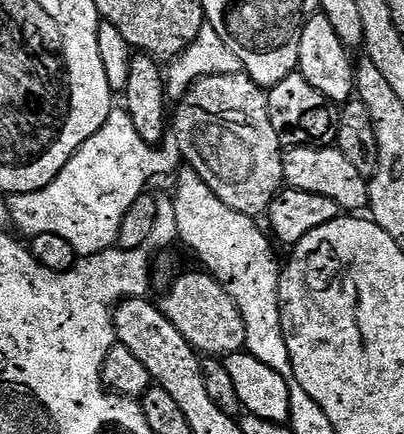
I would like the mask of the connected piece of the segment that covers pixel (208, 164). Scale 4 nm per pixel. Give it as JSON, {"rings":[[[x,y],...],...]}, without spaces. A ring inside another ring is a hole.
{"rings":[[[242,71],[239,73],[232,73],[231,75],[217,75],[215,77],[205,77],[201,81],[197,81],[189,88],[188,93],[180,98],[177,109],[177,118],[172,118],[171,133],[176,137],[179,143],[179,151],[183,158],[184,164],[188,168],[193,169],[198,175],[199,179],[203,179],[203,183],[207,183],[207,187],[211,187],[211,191],[215,191],[215,195],[219,195],[219,199],[223,199],[223,203],[227,203],[227,207],[231,207],[235,211],[245,213],[248,217],[256,218],[257,213],[264,214],[270,203],[276,199],[277,194],[283,188],[285,176],[283,175],[283,146],[279,135],[275,135],[275,127],[271,127],[271,115],[269,114],[269,98],[266,90],[262,86],[256,85],[251,80],[249,74]]]}

